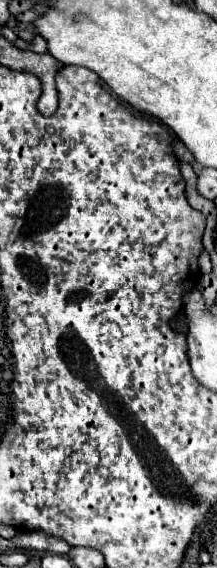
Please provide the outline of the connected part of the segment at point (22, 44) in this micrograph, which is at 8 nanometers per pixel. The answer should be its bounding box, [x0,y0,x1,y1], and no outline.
[16,35,47,54]

